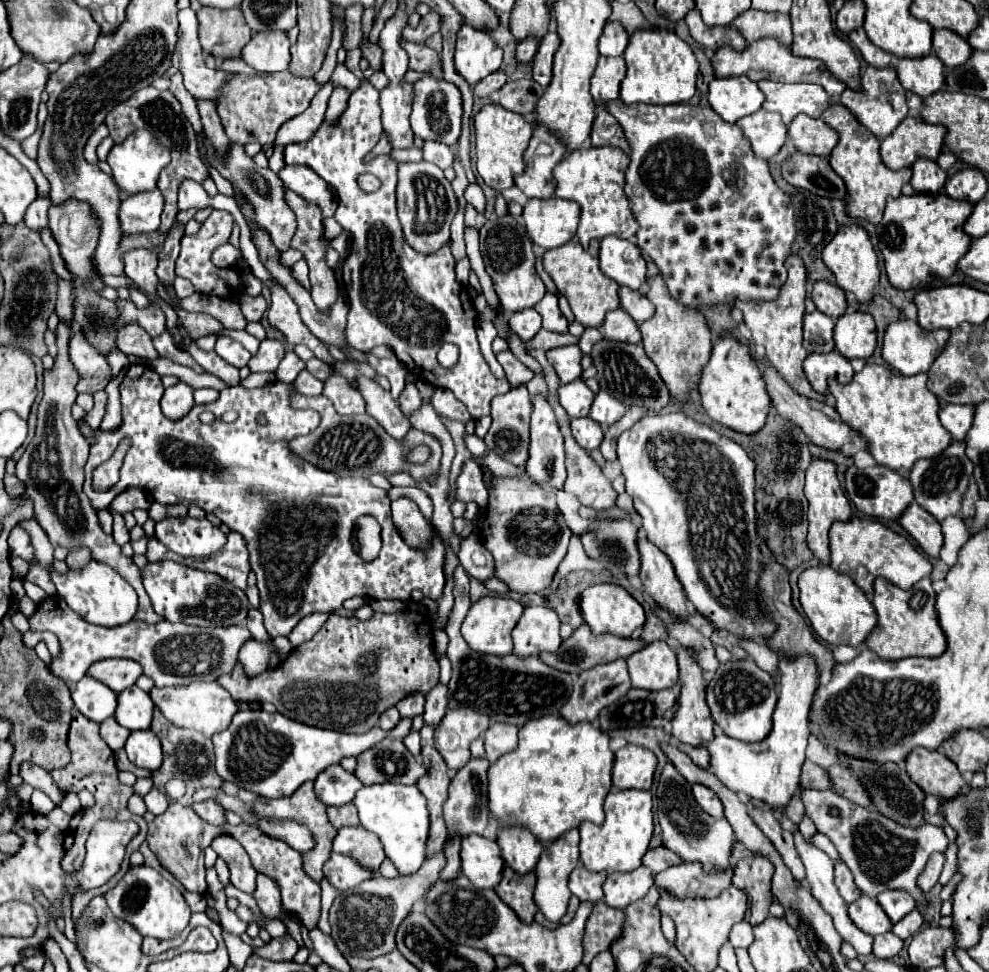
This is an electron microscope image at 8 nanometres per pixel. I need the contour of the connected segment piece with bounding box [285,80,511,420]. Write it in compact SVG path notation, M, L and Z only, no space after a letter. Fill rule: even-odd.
M361 80L359 88L351 94L347 102L347 110L337 118L337 122L327 122L315 130L315 134L307 142L293 142L285 146L285 162L287 164L307 164L311 166L325 182L333 186L337 192L337 212L335 220L351 234L351 250L349 256L343 264L343 282L347 288L349 296L349 316L347 316L347 326L345 326L345 338L347 344L353 346L355 350L371 350L375 346L387 345L397 348L397 358L405 364L413 364L413 374L417 378L423 378L425 382L437 386L437 388L447 388L451 390L471 412L471 416L477 420L481 416L491 414L491 400L499 394L505 394L511 390L507 380L497 380L487 362L483 360L475 336L475 308L469 292L465 286L461 286L455 280L455 258L451 256L451 244L445 242L437 252L425 256L417 254L415 250L407 244L401 224L397 218L397 208L395 208L395 186L397 186L397 168L399 162L393 160L389 154L375 156L371 162L365 162L365 156L375 148L379 136L383 132L381 126L381 106L379 106L379 90L371 86L369 80ZM363 172L371 172L381 180L381 188L377 192L363 192L357 186L357 176ZM451 342L459 348L459 360L453 368L443 368L437 362L437 352L439 348Z

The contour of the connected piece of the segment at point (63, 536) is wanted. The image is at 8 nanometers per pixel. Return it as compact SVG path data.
M59 322L57 326L57 356L51 370L43 372L43 398L37 412L37 430L33 442L25 448L21 460L17 462L17 478L25 484L27 496L35 506L35 520L49 536L51 544L65 546L67 550L87 546L91 550L91 558L103 562L117 570L137 592L139 608L137 620L141 622L161 622L161 618L153 612L149 596L141 584L141 570L135 562L121 552L121 546L115 544L113 536L105 534L97 520L97 510L89 504L89 498L83 492L83 466L89 454L89 442L79 430L77 420L71 416L71 406L77 398L77 370L69 364L69 340L73 334L71 322Z

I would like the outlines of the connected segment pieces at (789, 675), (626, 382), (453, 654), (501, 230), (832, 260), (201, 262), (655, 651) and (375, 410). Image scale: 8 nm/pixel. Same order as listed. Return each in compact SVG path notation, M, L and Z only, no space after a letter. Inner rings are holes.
M811 656L785 658L779 666L783 678L779 682L779 700L773 714L771 734L763 742L743 744L717 730L713 740L705 742L705 748L711 756L711 772L733 792L763 800L771 808L787 806L789 798L799 788L801 764L805 760L805 748L809 740L809 708L813 702L813 692L817 690L817 668Z
M601 340L591 350L591 358L597 366L597 380L603 390L607 390L611 396L621 400L627 406L643 406L649 412L657 414L661 412L669 402L669 388L665 388L665 382L661 380L655 364L649 360L641 344L625 344L615 340Z
M461 564L453 572L453 582L455 582L453 586L455 606L449 614L447 628L445 628L449 636L447 656L453 662L453 676L449 680L449 708L457 708L457 706L471 708L475 712L489 716L491 722L507 722L515 726L523 726L533 718L557 714L565 706L573 690L569 674L549 668L539 656L521 660L515 654L501 658L501 656L487 656L487 654L473 652L459 632L461 622L471 606L469 576L465 568L461 568Z
M511 214L489 218L481 230L481 256L485 260L487 274L493 278L495 292L505 312L519 312L533 308L545 296L545 284L535 270L533 244L525 234L525 226ZM507 266L507 268L505 268Z
M859 224L841 226L833 236L833 240L823 248L821 258L825 266L835 274L837 286L853 292L859 302L867 302L875 296L875 286L879 282L879 266L877 266L877 254L873 250L873 244L865 228L861 228Z
M215 210L199 228L197 234L193 236L183 236L181 240L181 254L177 258L177 276L183 276L187 280L191 280L191 284L195 286L197 294L205 294L205 296L221 296L221 298L233 298L235 294L241 294L241 270L229 268L217 268L211 264L211 252L221 246L225 242L225 234L231 234L231 226L233 226L233 216L225 210Z
M651 642L627 658L631 682L643 690L665 690L677 684L677 656L667 642Z
M359 376L359 392L367 402L367 414L373 416L393 438L403 438L407 434L407 430L411 428L409 420L401 414L397 402L393 400L393 396L383 390L375 380Z

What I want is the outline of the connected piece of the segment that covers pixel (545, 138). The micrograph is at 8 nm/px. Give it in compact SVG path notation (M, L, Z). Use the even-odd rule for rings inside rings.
M537 126L533 130L529 148L523 154L525 170L515 176L515 186L527 198L551 198L555 192L553 168L561 162L563 156L565 156L565 146L555 136L549 136L549 132L543 126ZM537 148L547 148L549 152L543 154L541 150L541 160L539 160L535 154Z

